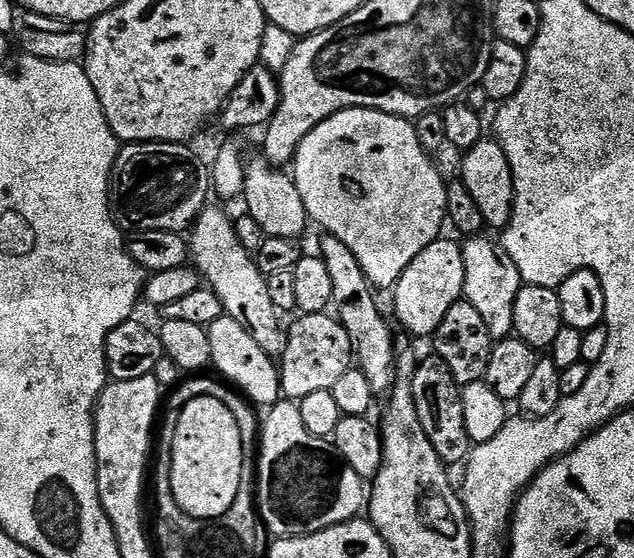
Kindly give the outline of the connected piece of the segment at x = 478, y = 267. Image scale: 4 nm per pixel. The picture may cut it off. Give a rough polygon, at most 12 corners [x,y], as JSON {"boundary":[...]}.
{"boundary":[[463,240],[463,298],[494,341],[513,334],[522,280],[503,246]]}

